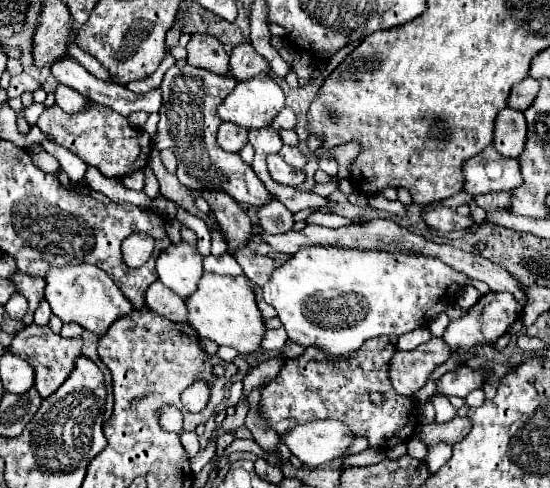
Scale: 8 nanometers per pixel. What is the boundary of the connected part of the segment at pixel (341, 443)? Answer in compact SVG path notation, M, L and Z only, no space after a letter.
M318 420L292 428L284 442L306 468L316 468L330 460L346 458L354 438L346 424L338 420Z

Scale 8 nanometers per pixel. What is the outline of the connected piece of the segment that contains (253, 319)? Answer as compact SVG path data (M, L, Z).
M204 272L198 290L186 300L188 324L202 336L216 344L232 346L240 356L250 356L260 350L266 332L264 316L256 304L254 290L246 276L216 276Z

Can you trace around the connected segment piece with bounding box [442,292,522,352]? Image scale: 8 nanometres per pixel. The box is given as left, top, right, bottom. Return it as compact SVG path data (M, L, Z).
M488 292L486 296L482 296L466 316L462 316L456 322L450 322L450 326L446 328L442 340L446 340L446 344L456 352L456 350L470 350L474 346L484 346L484 344L494 344L506 330L508 326L518 320L522 314L520 304L514 300L514 296L510 296L508 292L498 294L498 292Z

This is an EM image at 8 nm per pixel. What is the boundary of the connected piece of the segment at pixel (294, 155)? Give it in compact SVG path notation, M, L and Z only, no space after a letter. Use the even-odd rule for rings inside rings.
M282 146L280 156L282 156L290 166L296 166L298 170L306 164L306 156L304 156L304 154L300 154L296 146Z

